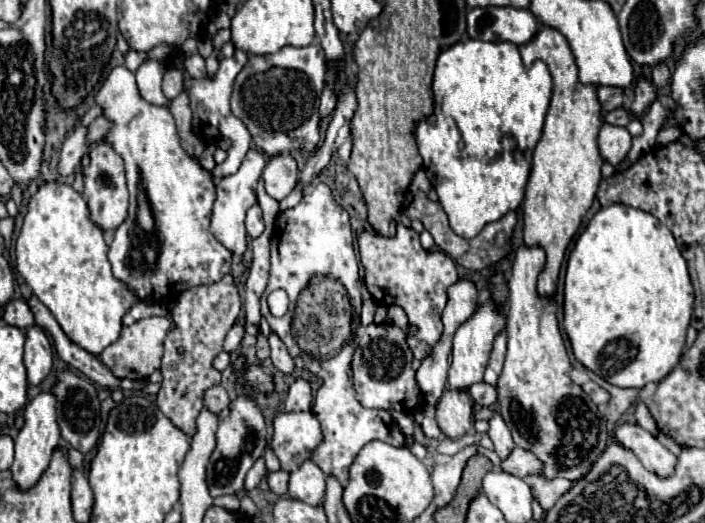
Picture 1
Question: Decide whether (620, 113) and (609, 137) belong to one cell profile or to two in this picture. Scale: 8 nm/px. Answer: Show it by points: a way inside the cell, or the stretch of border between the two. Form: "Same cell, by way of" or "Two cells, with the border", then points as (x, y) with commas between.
Two cells, with the border (605, 123), (611, 124), (612, 126), (626, 127)

